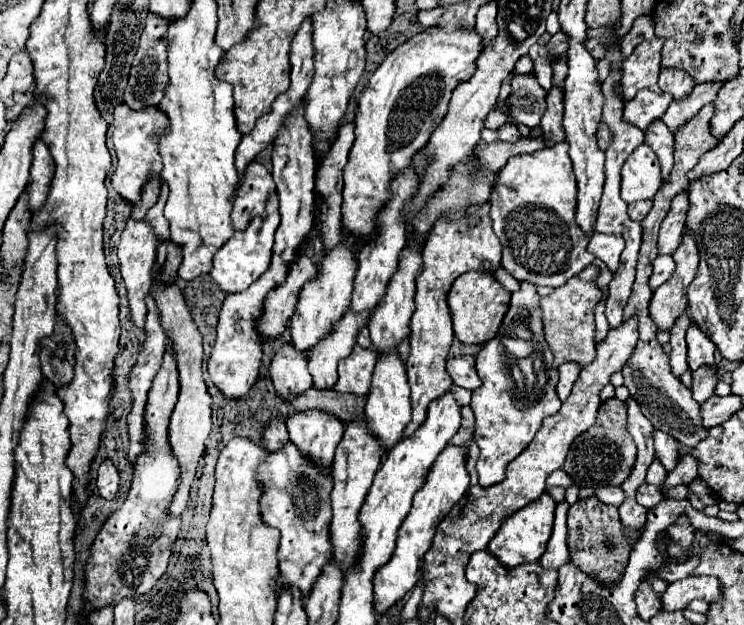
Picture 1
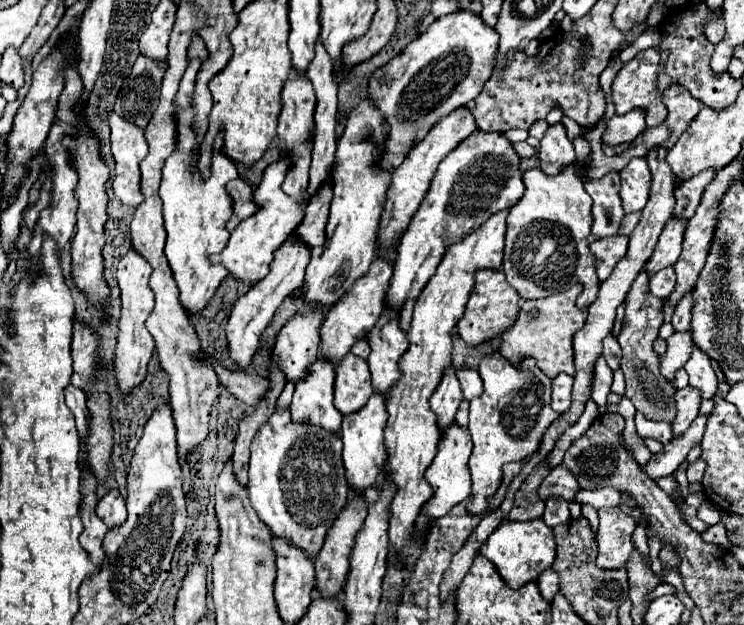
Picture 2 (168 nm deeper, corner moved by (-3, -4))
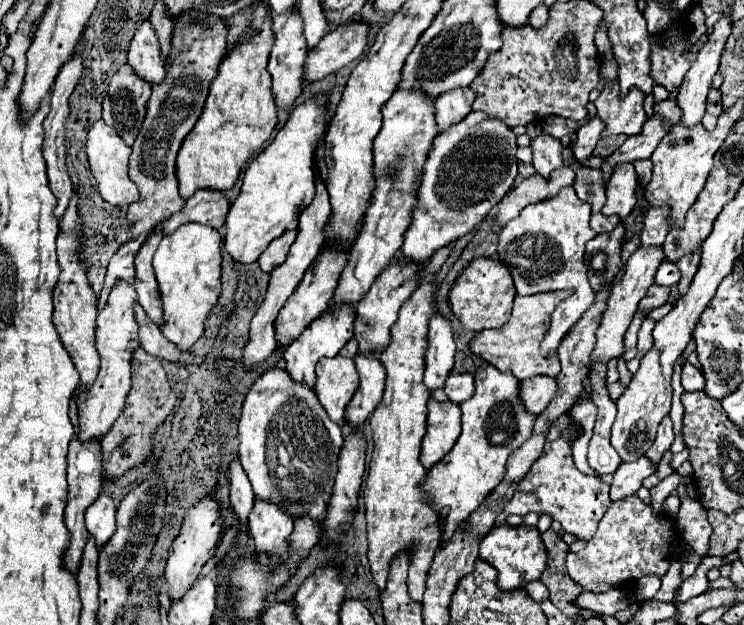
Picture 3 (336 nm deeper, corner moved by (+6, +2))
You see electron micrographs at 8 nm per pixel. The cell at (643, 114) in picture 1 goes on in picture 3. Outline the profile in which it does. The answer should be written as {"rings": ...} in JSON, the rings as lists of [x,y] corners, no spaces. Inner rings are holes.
{"rings":[[[595,116],[589,124],[585,124],[583,128],[577,130],[577,142],[575,142],[575,150],[573,150],[577,160],[585,160],[593,154],[595,144],[601,138],[603,128],[605,128],[603,120],[599,120],[599,116]]]}

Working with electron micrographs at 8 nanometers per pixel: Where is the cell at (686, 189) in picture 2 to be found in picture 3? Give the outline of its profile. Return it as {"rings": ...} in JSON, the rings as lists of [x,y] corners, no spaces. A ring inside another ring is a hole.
{"rings":[[[649,208],[645,222],[643,222],[643,232],[641,232],[641,246],[661,246],[665,242],[665,236],[669,234],[669,216],[671,208]]]}

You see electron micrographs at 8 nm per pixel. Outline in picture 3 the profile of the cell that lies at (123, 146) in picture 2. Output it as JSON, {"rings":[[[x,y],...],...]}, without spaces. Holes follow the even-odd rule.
{"rings":[[[97,120],[89,130],[87,156],[89,156],[93,176],[97,180],[97,188],[99,188],[105,202],[109,202],[113,206],[129,206],[135,200],[139,200],[139,192],[137,192],[135,184],[129,180],[129,176],[127,176],[127,164],[129,164],[129,156],[131,156],[131,146],[127,146],[125,140],[111,126],[107,126],[103,120]]]}

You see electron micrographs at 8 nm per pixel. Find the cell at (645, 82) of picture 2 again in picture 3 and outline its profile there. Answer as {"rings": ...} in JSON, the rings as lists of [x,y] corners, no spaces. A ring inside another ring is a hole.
{"rings":[[[617,78],[605,82],[603,92],[595,100],[597,116],[605,122],[603,136],[639,134],[647,120],[643,102],[645,94],[639,88],[631,88],[625,96],[621,96]]]}

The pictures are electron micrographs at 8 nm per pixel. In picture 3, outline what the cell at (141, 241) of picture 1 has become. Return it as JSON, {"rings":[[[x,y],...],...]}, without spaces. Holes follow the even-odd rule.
{"rings":[[[115,280],[115,286],[109,292],[109,300],[103,310],[99,310],[97,316],[97,350],[101,356],[101,370],[97,374],[95,384],[91,390],[79,396],[79,434],[83,440],[87,438],[101,438],[111,424],[119,418],[125,406],[127,392],[131,390],[131,360],[133,352],[141,346],[139,344],[139,324],[135,322],[135,310],[133,306],[137,304],[137,292],[135,286],[125,282],[125,280]]]}

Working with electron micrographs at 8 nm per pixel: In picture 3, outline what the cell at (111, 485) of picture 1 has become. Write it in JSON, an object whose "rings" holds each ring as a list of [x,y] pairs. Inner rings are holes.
{"rings":[[[105,492],[87,508],[85,524],[89,534],[97,540],[97,548],[101,548],[115,532],[115,510],[115,502]]]}

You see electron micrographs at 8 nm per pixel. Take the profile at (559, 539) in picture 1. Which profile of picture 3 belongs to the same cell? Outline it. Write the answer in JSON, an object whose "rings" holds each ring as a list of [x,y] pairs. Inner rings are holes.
{"rings":[[[533,580],[533,582],[529,582],[529,584],[525,586],[525,590],[527,590],[527,594],[529,594],[535,602],[543,602],[543,600],[549,598],[547,586],[545,586],[541,580]]]}

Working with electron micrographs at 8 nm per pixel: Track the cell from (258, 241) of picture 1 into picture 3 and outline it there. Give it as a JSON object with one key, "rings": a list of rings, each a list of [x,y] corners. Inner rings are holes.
{"rings":[[[317,96],[303,106],[295,106],[273,142],[247,166],[241,194],[231,204],[223,226],[223,248],[235,262],[257,262],[271,240],[279,238],[285,230],[297,228],[299,212],[313,200],[313,154],[327,126],[323,104],[325,96]]]}

